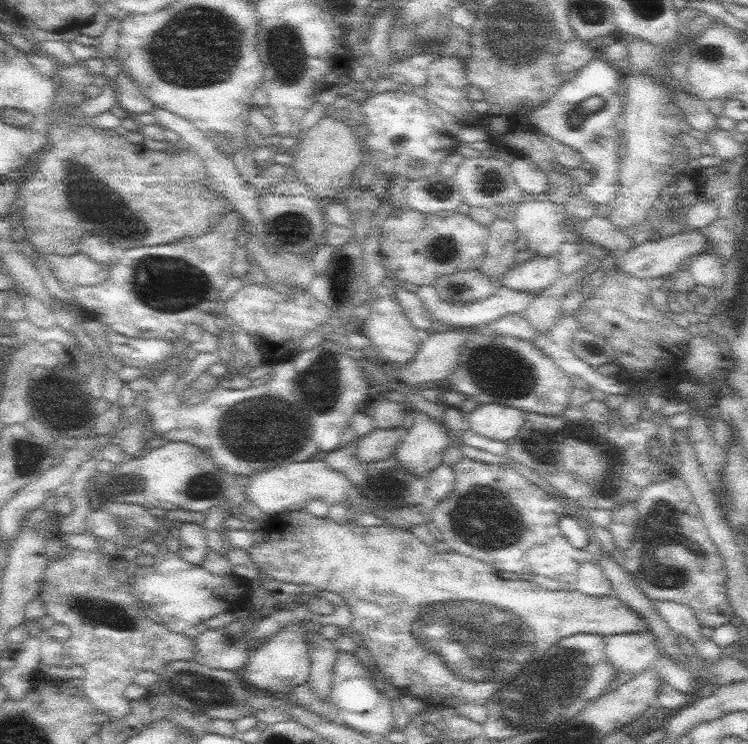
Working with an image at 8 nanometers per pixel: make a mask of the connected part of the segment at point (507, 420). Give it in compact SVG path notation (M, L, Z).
M488 402L467 415L469 430L495 441L510 441L520 433L524 414L520 408Z

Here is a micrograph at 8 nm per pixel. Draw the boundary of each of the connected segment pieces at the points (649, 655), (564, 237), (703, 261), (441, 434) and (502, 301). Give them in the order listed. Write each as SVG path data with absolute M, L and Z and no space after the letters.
M651 630L613 634L605 637L606 656L614 669L620 673L632 672L638 677L654 665L660 648Z
M535 197L532 201L521 202L513 223L529 249L534 250L536 256L548 258L559 252L561 246L571 239L566 220L564 205Z
M707 250L693 258L687 265L690 276L696 284L720 289L725 279L722 260L715 252Z
M412 412L415 424L398 446L394 457L400 467L410 474L425 479L440 464L446 448L453 446L446 424L426 416L426 413Z
M428 285L423 287L417 287L418 296L422 299L422 302L426 305L426 308L431 312L433 320L436 322L442 322L442 324L448 324L448 326L462 326L467 327L479 327L489 322L502 318L502 315L512 313L523 313L526 307L532 302L532 299L539 295L539 291L536 292L516 292L511 288L506 288L502 285L496 292L493 292L489 297L485 299L467 304L467 305L455 305L445 301L444 298L438 296L435 285Z

